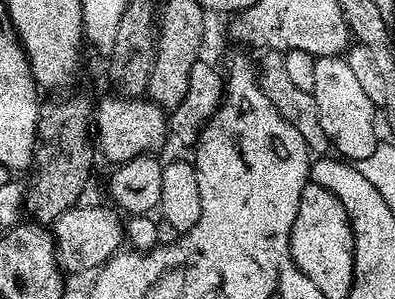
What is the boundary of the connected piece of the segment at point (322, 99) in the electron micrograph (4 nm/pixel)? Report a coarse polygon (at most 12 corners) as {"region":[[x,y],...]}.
{"region":[[316,58],[321,129],[347,161],[369,157],[377,107],[346,58]]}

